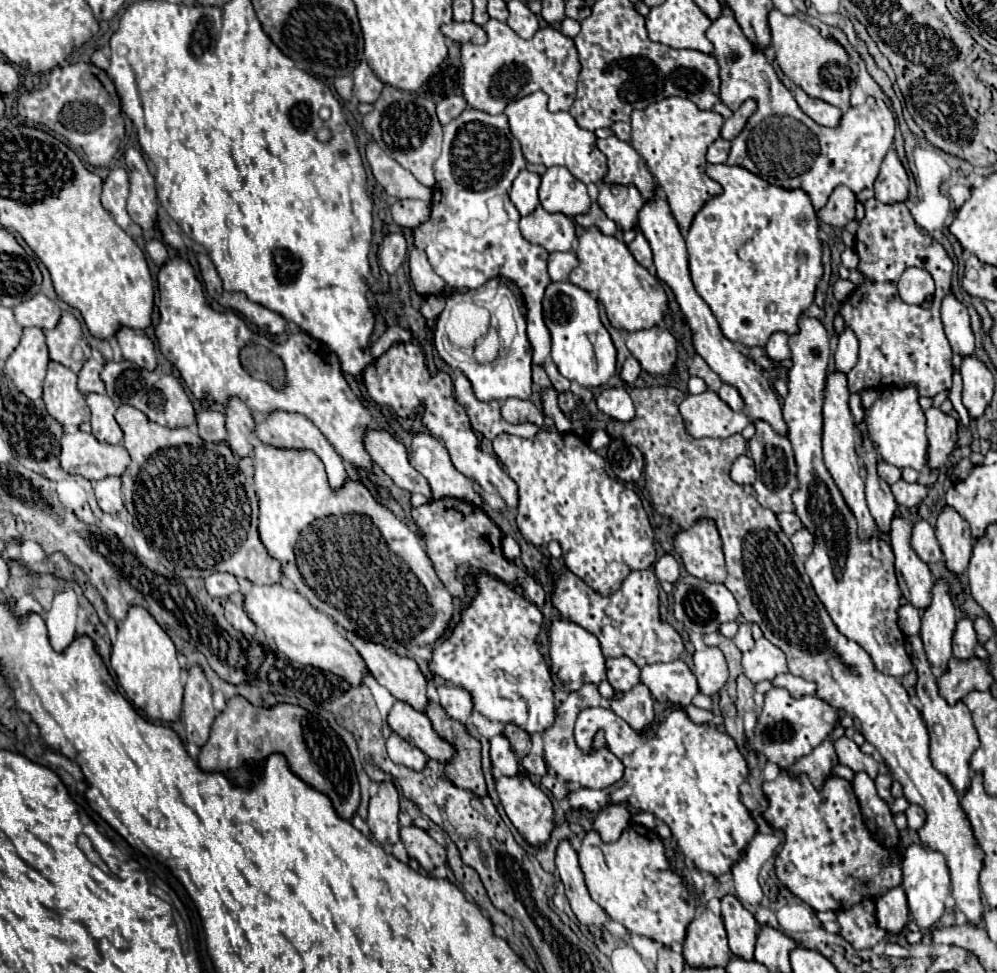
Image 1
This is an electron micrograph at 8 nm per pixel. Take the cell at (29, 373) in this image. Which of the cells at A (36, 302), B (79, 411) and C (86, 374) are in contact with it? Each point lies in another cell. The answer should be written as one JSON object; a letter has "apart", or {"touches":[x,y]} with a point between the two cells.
{"A":{"touches":[34,327]},"B":{"touches":[44,379]},"C":"apart"}

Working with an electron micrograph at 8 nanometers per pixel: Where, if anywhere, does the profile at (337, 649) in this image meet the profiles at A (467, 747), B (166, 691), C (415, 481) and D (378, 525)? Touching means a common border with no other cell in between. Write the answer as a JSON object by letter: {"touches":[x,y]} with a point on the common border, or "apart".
{"A":"apart","B":"apart","C":"apart","D":{"touches":[318,609]}}

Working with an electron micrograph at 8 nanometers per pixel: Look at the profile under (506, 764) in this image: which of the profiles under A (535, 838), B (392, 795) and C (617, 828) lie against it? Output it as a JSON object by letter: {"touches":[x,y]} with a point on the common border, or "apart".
{"A":{"touches":[510,776]},"B":"apart","C":"apart"}

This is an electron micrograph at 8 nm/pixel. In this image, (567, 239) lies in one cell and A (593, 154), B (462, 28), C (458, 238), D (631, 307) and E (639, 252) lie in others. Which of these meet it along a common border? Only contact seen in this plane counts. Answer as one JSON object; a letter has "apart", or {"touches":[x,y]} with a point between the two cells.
{"A":"apart","B":"apart","C":{"touches":[528,239]},"D":{"touches":[575,243]},"E":"apart"}

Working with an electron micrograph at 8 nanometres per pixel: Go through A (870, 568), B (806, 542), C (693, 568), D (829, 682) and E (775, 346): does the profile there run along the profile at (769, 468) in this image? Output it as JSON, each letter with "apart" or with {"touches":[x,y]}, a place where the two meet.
{"A":{"touches":[795,471]},"B":"apart","C":"apart","D":{"touches":[760,503]},"E":"apart"}

